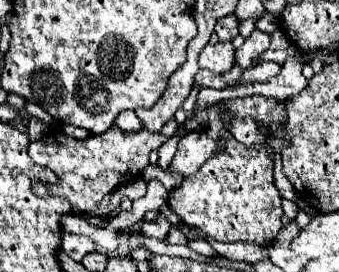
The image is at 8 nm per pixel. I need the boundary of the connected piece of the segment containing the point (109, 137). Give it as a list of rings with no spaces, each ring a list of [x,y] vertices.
[[[116,126],[100,136],[88,136],[84,140],[76,140],[58,130],[50,130],[40,140],[30,142],[30,158],[40,166],[50,168],[58,176],[58,194],[68,198],[74,210],[90,212],[102,202],[106,194],[138,178],[140,172],[150,164],[148,154],[158,150],[166,140],[168,136],[162,136],[160,132],[122,132]]]

